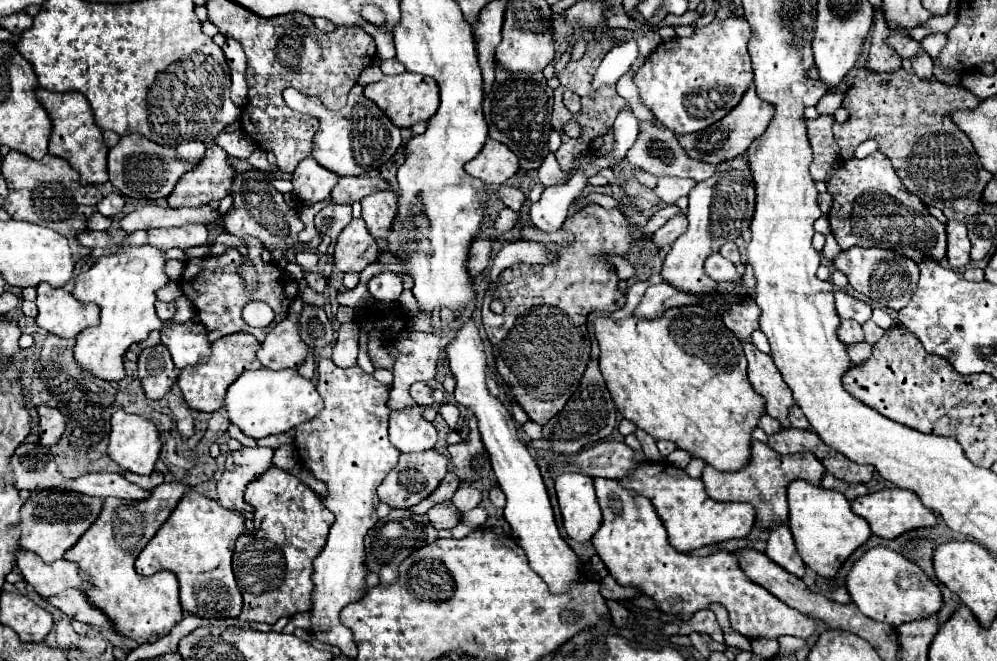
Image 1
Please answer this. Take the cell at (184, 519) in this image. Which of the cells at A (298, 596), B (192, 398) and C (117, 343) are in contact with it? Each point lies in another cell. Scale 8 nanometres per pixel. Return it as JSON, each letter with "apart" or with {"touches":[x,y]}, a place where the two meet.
{"A":{"touches":[235,577]},"B":"apart","C":"apart"}

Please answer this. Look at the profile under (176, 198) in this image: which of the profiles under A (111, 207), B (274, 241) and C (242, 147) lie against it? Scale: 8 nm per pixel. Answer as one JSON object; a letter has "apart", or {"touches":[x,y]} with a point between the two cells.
{"A":"apart","B":{"touches":[231,183]},"C":{"touches":[222,147]}}

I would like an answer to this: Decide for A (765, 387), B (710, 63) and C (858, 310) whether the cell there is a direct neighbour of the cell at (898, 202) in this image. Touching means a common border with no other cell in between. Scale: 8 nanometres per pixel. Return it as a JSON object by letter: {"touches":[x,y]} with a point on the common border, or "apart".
{"A":"apart","B":"apart","C":"apart"}

